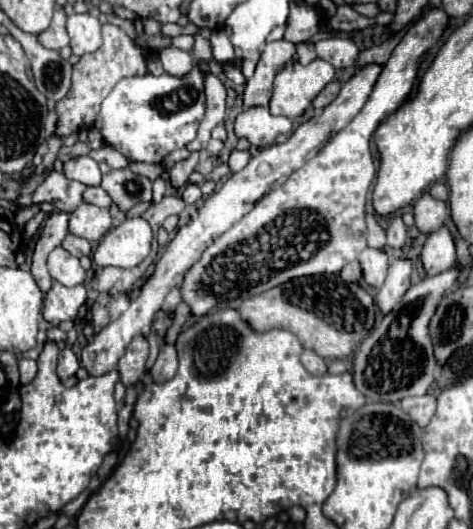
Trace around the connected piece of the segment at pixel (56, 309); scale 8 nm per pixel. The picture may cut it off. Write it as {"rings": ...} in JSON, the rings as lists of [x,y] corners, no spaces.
{"rings":[[[54,283],[46,293],[44,303],[44,319],[50,325],[58,325],[62,321],[70,321],[76,317],[78,309],[86,303],[86,287],[64,287],[62,283]]]}

